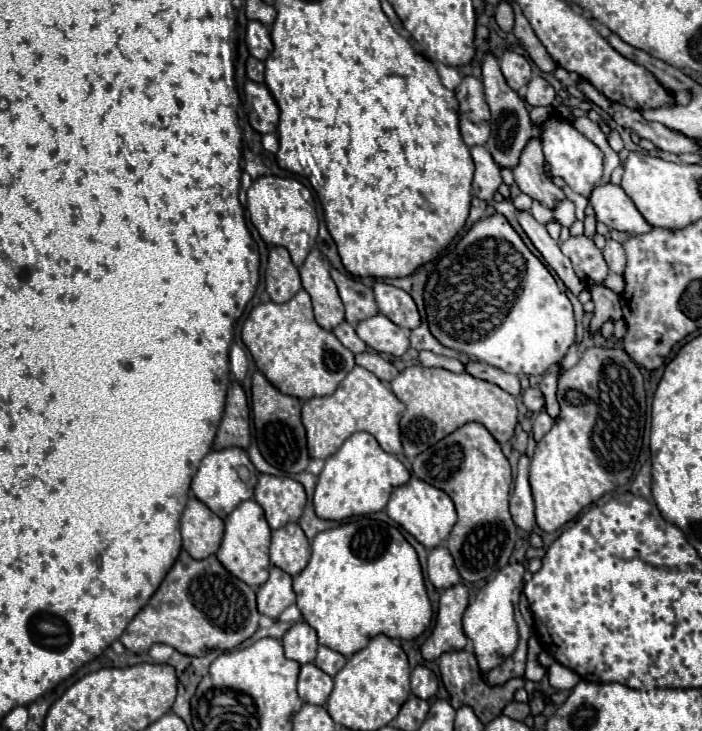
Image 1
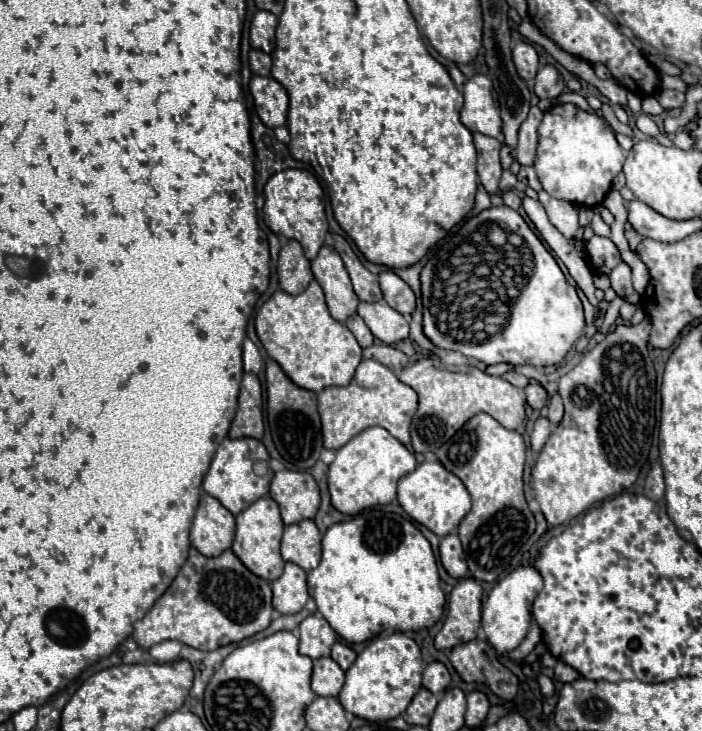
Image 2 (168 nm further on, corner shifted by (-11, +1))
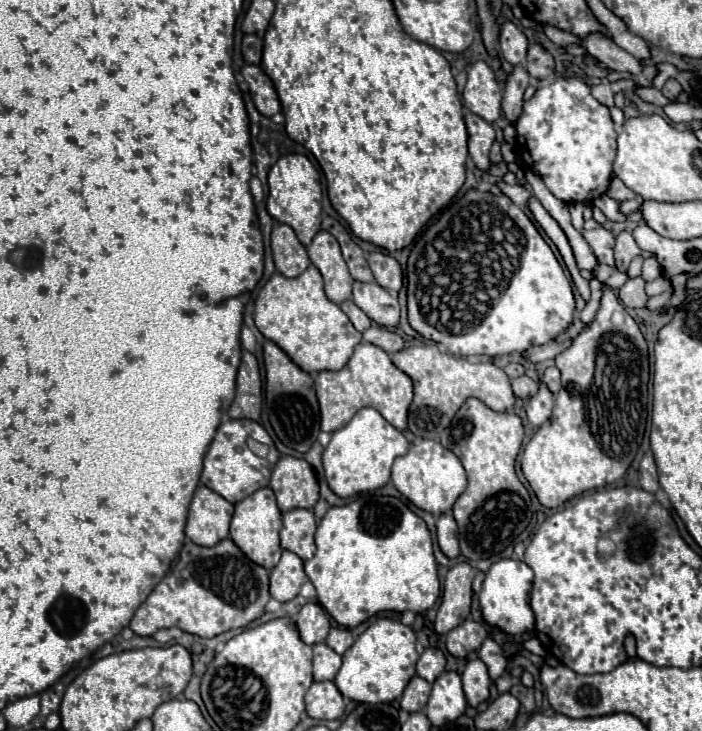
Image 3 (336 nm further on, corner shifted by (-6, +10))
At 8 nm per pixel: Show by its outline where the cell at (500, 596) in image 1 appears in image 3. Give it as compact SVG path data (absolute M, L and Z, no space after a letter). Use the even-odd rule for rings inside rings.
M500 560L490 566L486 572L482 590L480 590L480 608L482 608L482 618L486 624L500 628L502 632L516 636L532 628L534 624L534 614L530 608L530 590L534 582L534 572L528 564L520 560Z

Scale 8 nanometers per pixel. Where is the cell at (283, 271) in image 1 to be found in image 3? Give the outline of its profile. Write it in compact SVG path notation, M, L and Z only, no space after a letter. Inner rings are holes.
M276 224L272 230L272 254L276 270L286 278L296 278L302 274L310 262L306 248L296 238L294 230L288 224Z

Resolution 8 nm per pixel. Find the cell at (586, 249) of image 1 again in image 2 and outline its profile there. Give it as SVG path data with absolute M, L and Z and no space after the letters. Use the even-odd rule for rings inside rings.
M593 235L587 243L587 253L589 253L589 259L591 259L591 265L599 271L599 273L609 273L619 261L621 261L621 253L619 249L615 247L615 243L607 237L599 237L599 235Z

